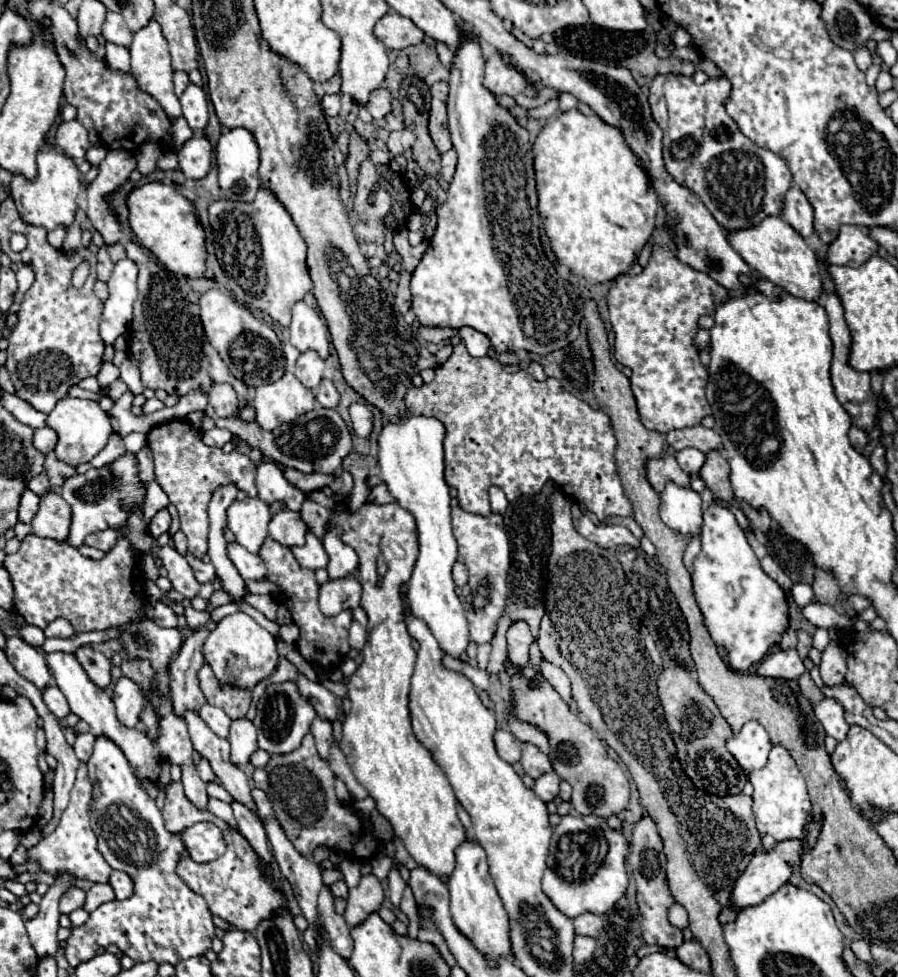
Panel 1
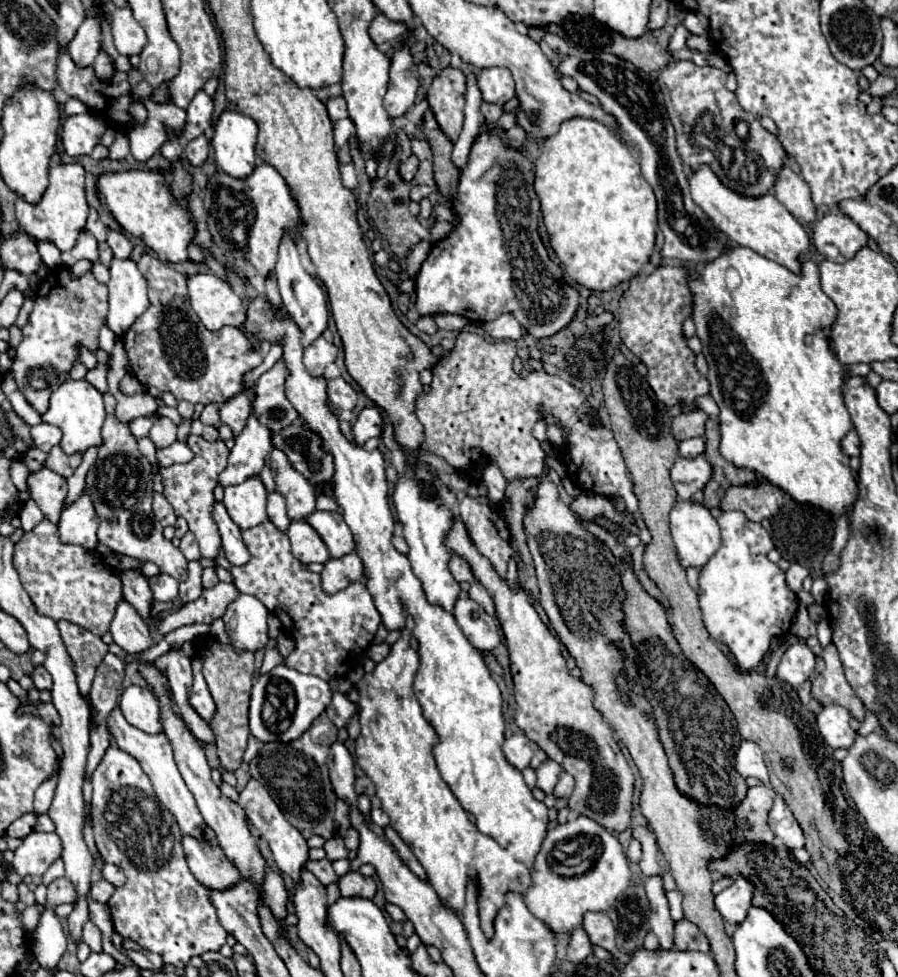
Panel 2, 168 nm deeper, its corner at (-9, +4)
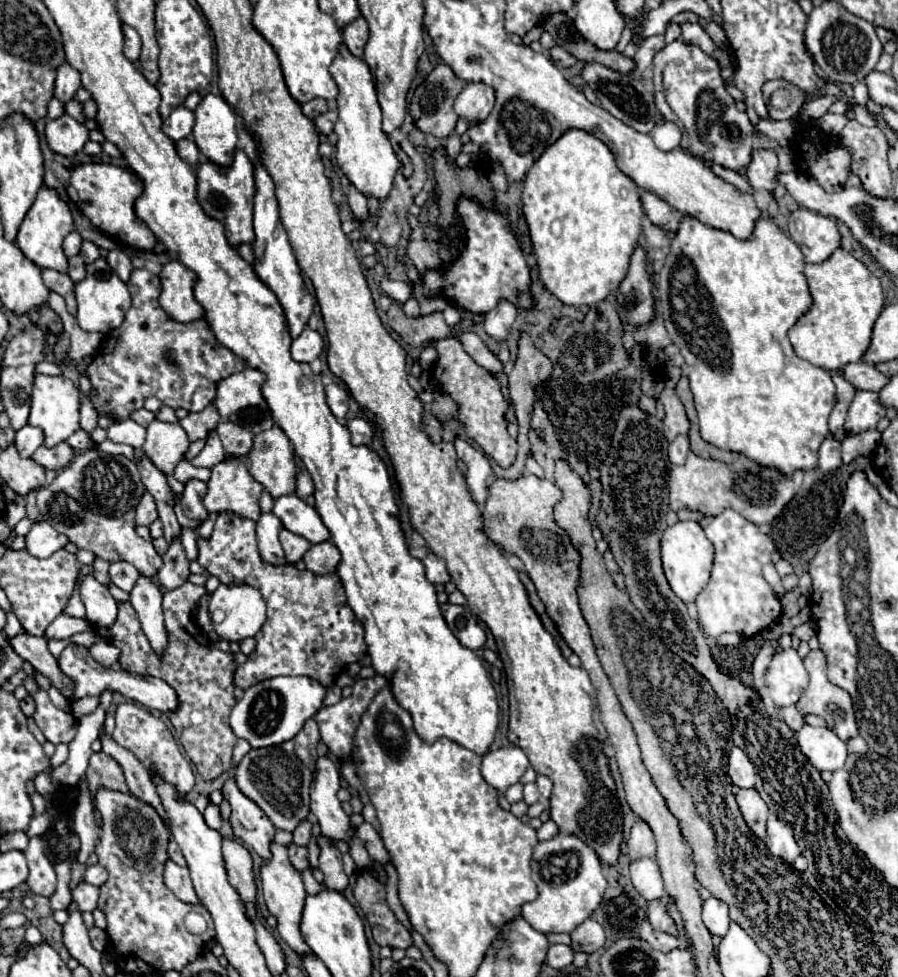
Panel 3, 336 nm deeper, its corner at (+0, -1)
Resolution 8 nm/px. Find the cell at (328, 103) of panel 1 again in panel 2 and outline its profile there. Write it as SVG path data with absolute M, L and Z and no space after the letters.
M336 97L336 99L330 99L326 103L326 109L328 109L328 115L332 121L338 121L338 119L344 119L348 113L346 113L346 103L342 97Z

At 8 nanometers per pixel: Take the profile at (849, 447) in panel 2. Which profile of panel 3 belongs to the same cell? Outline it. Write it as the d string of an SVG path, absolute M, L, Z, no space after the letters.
M827 436L819 450L819 470L821 472L835 472L841 466L841 442L833 436Z

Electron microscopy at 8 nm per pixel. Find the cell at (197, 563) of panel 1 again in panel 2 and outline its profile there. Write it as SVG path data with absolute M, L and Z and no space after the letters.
M188 531L188 533L182 537L182 541L180 541L180 551L184 553L186 559L200 559L200 557L202 557L200 551L198 551L198 543L196 543L192 531Z

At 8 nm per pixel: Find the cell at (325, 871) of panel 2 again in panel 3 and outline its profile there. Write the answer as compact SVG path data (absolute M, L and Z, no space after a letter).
M291 844L291 846L289 846L289 860L291 860L291 864L293 864L299 872L311 868L311 866L309 866L309 854L307 854L307 848L299 848L299 846Z

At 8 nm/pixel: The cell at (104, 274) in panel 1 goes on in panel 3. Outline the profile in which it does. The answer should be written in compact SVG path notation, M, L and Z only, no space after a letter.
M83 242L83 248L81 248L81 258L85 260L85 264L95 262L95 260L99 258L99 248L97 248L93 242Z

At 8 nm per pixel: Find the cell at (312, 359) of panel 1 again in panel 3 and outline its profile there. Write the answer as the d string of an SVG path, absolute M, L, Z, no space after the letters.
M305 328L305 330L301 332L301 336L299 336L297 340L293 340L291 356L293 356L295 362L309 362L309 364L311 364L315 358L321 356L323 348L325 348L323 338L321 338L317 332Z

